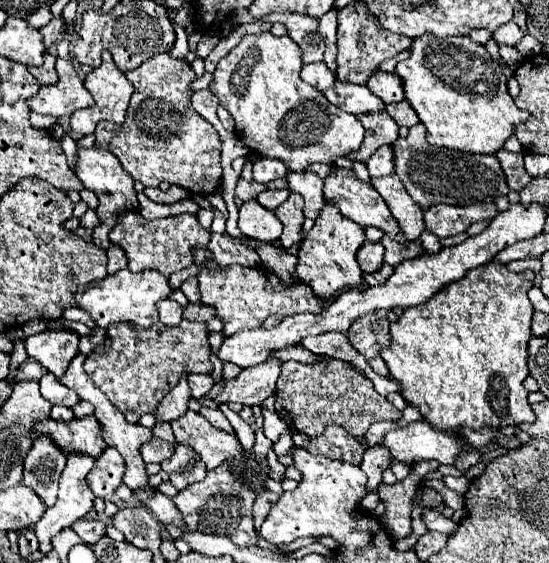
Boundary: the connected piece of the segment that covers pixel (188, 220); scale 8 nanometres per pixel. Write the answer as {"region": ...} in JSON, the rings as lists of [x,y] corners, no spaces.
{"region":[[[126,211],[118,219],[118,225],[110,231],[110,241],[122,247],[128,259],[130,271],[144,271],[144,269],[158,269],[164,277],[192,265],[192,247],[206,247],[210,241],[212,231],[198,225],[196,215],[182,213],[168,219],[154,219],[146,221],[138,211]]]}

